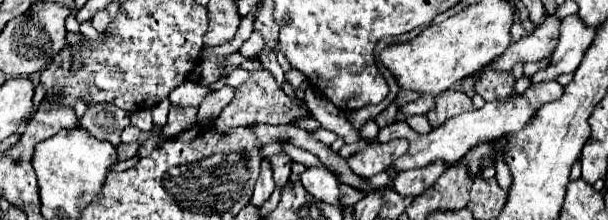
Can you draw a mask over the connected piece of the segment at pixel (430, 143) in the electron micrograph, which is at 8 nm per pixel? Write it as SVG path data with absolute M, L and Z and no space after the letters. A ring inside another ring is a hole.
M556 80L542 82L542 86L532 84L524 94L512 94L510 98L504 98L504 100L486 102L484 108L458 114L458 116L446 120L442 126L432 128L432 132L428 132L428 134L414 132L406 122L394 122L394 124L380 130L382 142L394 140L394 138L406 138L410 142L410 150L402 158L398 158L398 162L394 162L394 166L390 166L390 170L404 172L404 170L414 170L414 168L424 168L424 166L430 166L432 162L438 162L438 160L442 160L446 166L456 164L474 146L478 146L482 142L494 142L494 138L500 138L502 134L508 134L508 132L522 130L528 124L528 120L532 118L534 110L538 110L546 102L558 100L560 96L562 96L562 86Z

